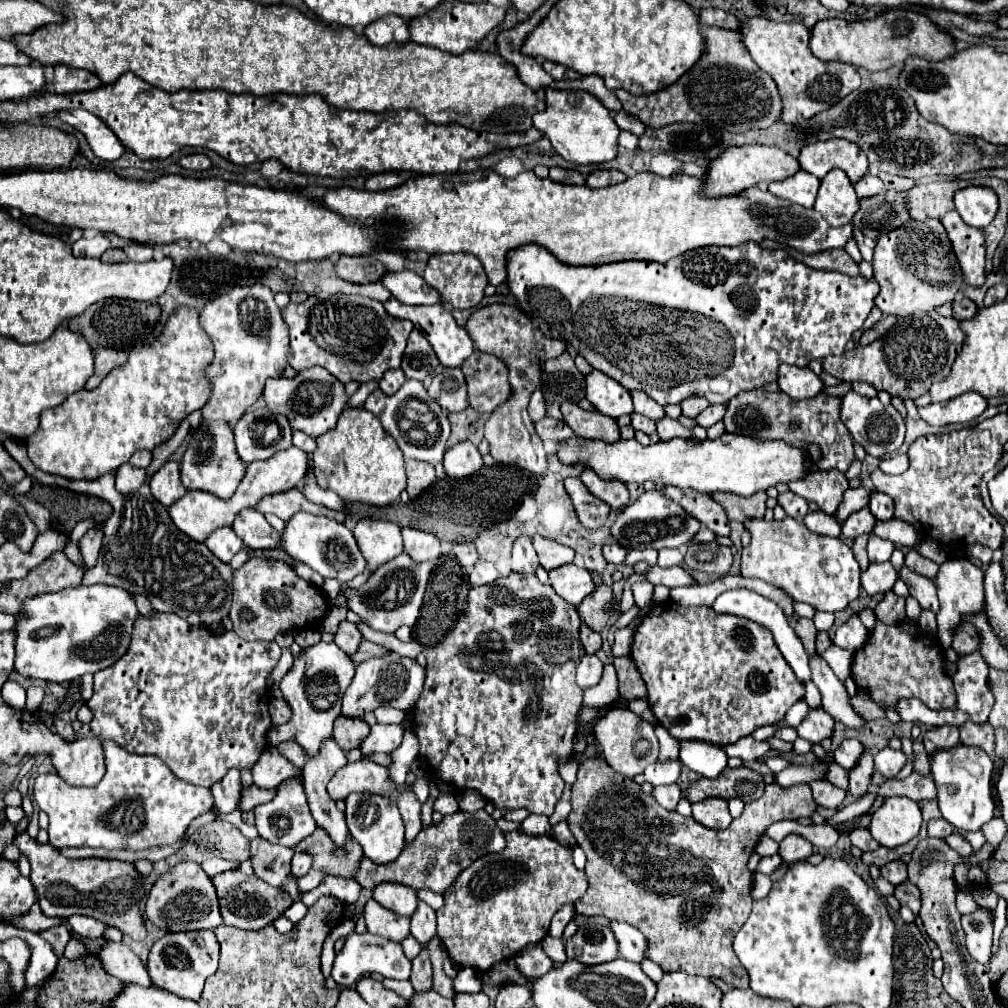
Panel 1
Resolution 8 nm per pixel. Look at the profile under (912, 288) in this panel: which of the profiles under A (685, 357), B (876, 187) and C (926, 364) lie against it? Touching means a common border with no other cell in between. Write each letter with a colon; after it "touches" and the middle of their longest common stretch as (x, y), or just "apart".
A: touches (878, 291)
B: apart
C: touches (916, 314)

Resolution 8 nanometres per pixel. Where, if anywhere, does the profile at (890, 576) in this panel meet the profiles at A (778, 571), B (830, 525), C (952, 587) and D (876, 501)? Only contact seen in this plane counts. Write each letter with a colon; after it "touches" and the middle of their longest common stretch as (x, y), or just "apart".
A: touches (859, 581)
B: apart
C: apart
D: apart

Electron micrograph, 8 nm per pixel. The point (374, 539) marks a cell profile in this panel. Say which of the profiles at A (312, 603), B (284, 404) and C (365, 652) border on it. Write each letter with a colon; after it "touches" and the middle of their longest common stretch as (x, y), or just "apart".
A: apart
B: apart
C: apart

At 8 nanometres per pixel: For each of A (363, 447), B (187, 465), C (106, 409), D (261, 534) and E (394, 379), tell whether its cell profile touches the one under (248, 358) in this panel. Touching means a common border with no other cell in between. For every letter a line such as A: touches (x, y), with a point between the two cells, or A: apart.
A: apart
B: touches (217, 421)
C: touches (211, 360)
D: apart
E: apart

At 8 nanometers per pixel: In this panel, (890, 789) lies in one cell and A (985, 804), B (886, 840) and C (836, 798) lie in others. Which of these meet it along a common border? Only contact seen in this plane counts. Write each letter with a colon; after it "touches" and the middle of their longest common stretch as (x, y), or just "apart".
A: touches (935, 786)
B: touches (903, 796)
C: apart

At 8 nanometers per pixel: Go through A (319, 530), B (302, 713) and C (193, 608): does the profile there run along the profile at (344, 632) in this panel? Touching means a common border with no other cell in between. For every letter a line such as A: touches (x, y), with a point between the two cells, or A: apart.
A: apart
B: touches (340, 648)
C: apart

